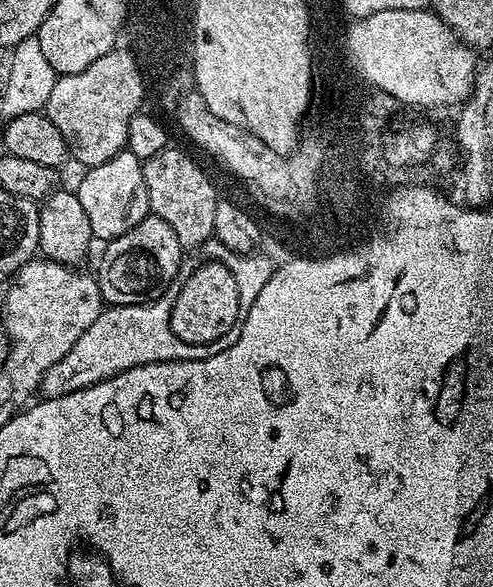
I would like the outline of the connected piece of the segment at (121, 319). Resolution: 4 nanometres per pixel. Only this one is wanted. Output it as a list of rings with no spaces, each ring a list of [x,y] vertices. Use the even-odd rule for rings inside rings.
[[[115,305],[102,308],[101,314],[79,335],[75,347],[59,359],[43,375],[39,390],[42,398],[71,395],[71,391],[79,391],[91,387],[100,381],[111,379],[123,371],[136,365],[150,365],[155,359],[145,359],[145,349],[133,345],[133,305]]]

